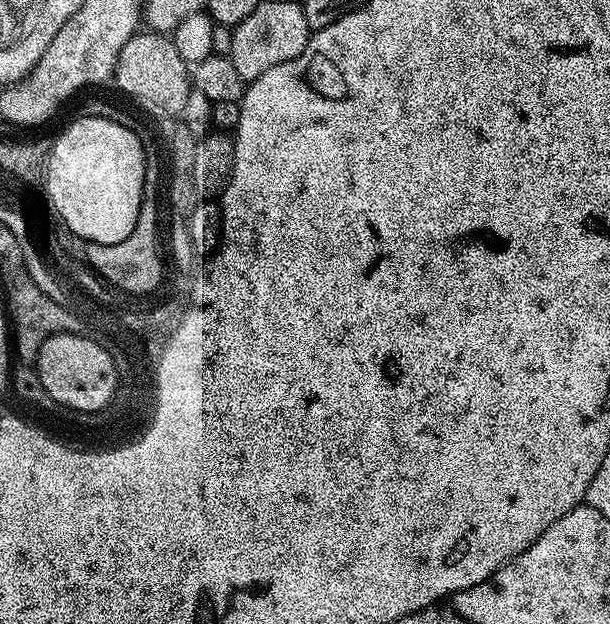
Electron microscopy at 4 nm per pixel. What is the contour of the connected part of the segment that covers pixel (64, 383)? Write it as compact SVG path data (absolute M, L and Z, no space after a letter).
M55 333L47 338L38 352L35 373L51 399L79 412L104 413L117 393L117 368L111 354L78 333Z

